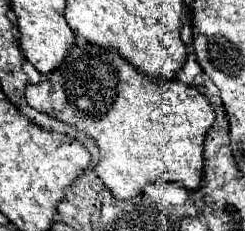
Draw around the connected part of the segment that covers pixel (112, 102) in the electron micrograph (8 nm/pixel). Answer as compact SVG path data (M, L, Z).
M76 36L76 44L62 66L46 76L38 86L28 84L24 94L26 102L34 110L54 116L96 140L100 148L98 176L118 200L132 200L142 196L144 186L160 180L174 182L178 186L182 184L192 192L204 186L204 140L214 124L216 114L198 88L186 86L178 80L166 84L152 82L126 60L122 60L116 52L94 48Z

